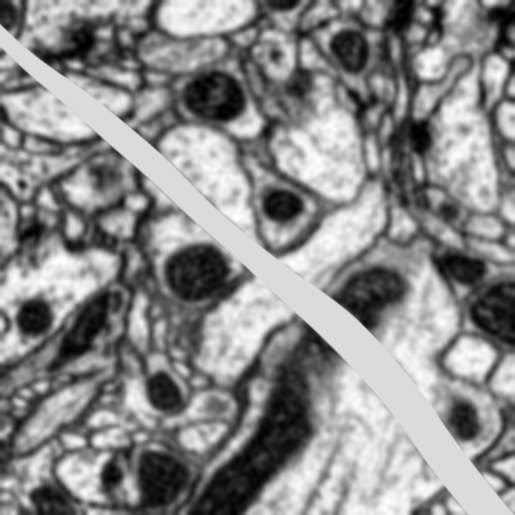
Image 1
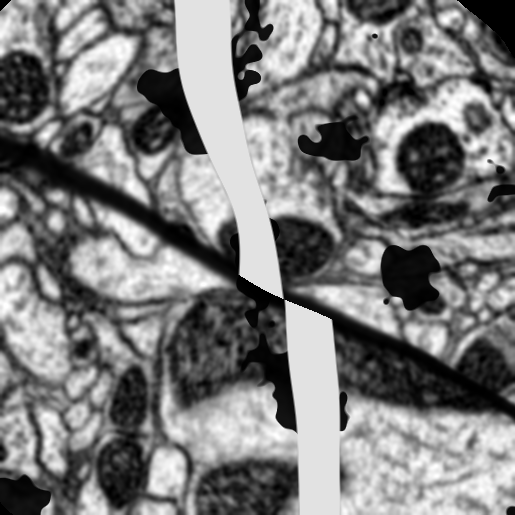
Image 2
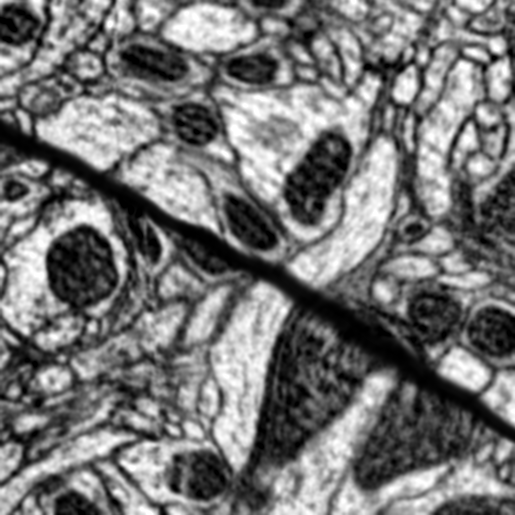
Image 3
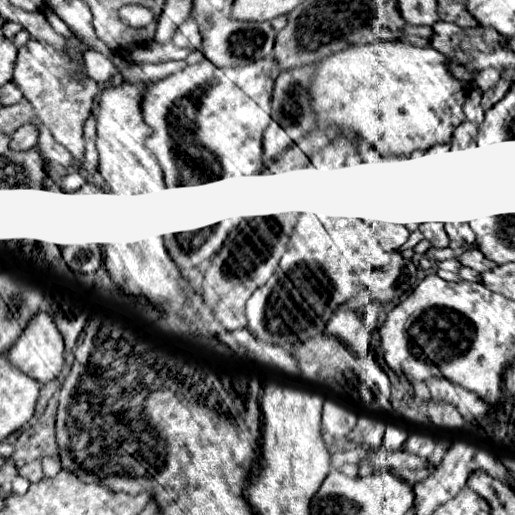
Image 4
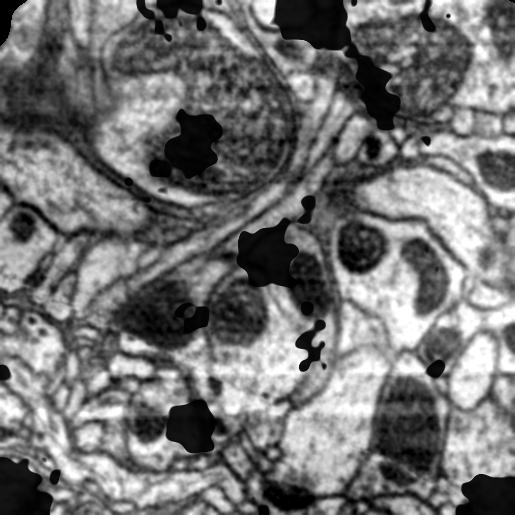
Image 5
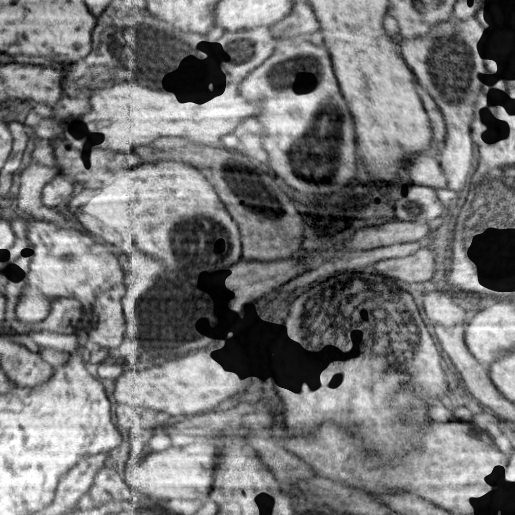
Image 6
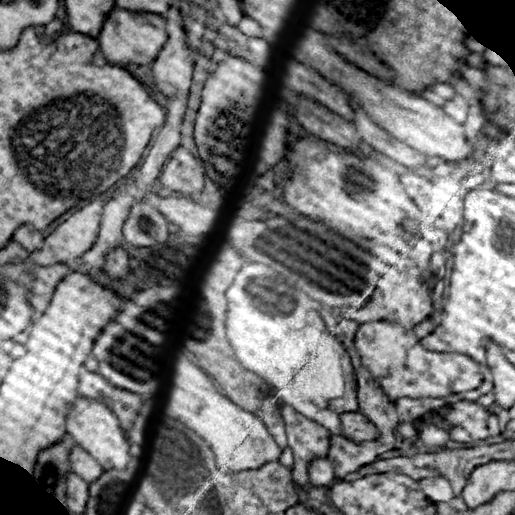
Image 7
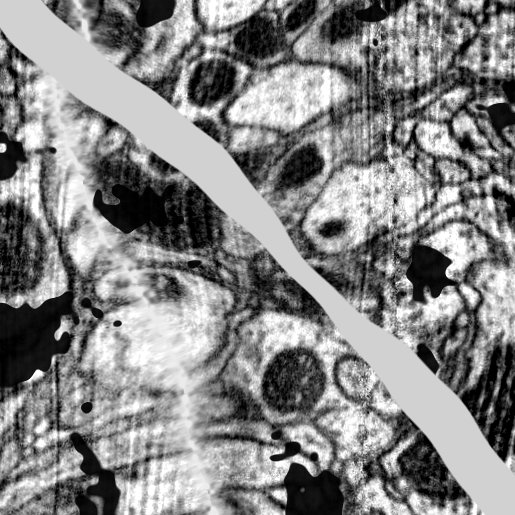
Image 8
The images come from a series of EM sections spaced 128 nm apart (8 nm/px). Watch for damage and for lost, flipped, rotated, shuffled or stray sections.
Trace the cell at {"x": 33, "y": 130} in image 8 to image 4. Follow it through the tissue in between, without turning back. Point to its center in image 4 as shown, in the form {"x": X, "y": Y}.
{"x": 26, "y": 138}

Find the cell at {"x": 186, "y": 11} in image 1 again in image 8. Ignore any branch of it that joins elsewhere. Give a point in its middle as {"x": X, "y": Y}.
{"x": 233, "y": 5}

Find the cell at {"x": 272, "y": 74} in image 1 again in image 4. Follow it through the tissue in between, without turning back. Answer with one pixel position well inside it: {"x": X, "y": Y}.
{"x": 233, "y": 45}

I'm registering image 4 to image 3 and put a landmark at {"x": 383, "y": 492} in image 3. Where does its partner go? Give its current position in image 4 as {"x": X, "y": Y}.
{"x": 136, "y": 489}

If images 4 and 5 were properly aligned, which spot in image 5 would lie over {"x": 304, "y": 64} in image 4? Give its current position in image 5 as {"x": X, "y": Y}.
{"x": 386, "y": 383}

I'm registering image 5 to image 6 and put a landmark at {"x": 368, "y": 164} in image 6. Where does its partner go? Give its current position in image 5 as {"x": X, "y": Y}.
{"x": 392, "y": 211}

